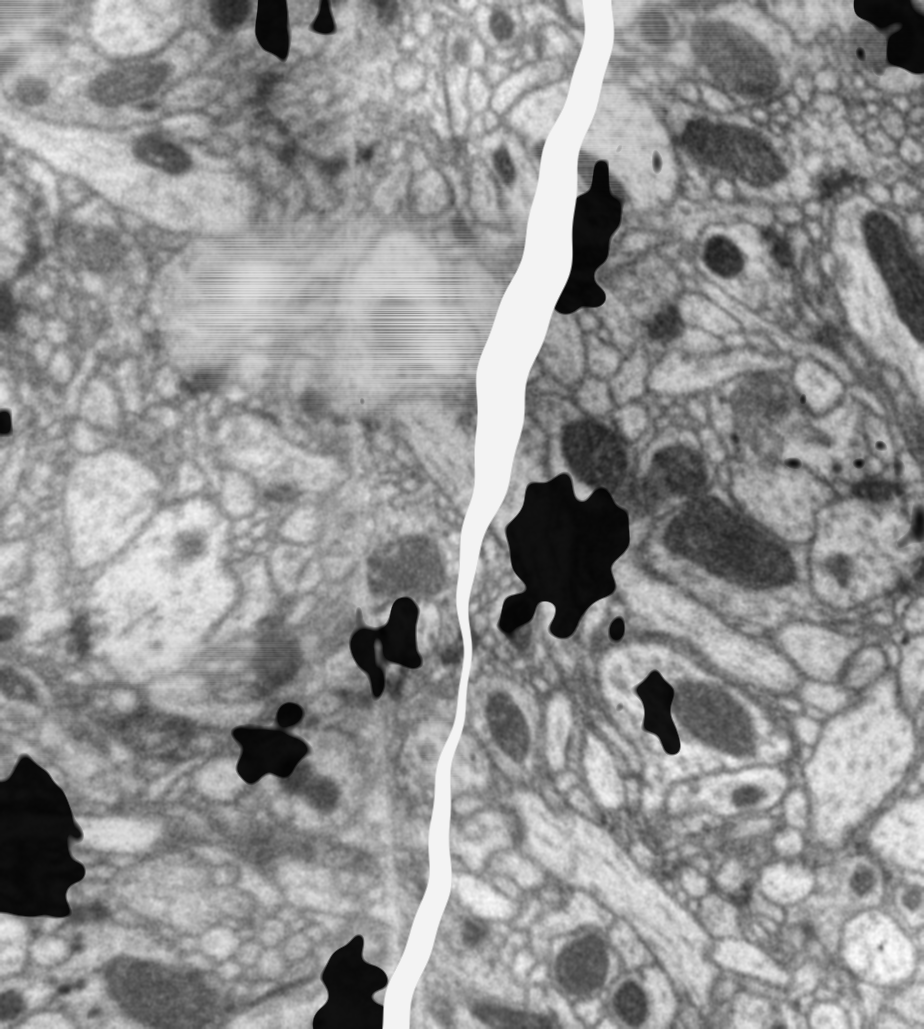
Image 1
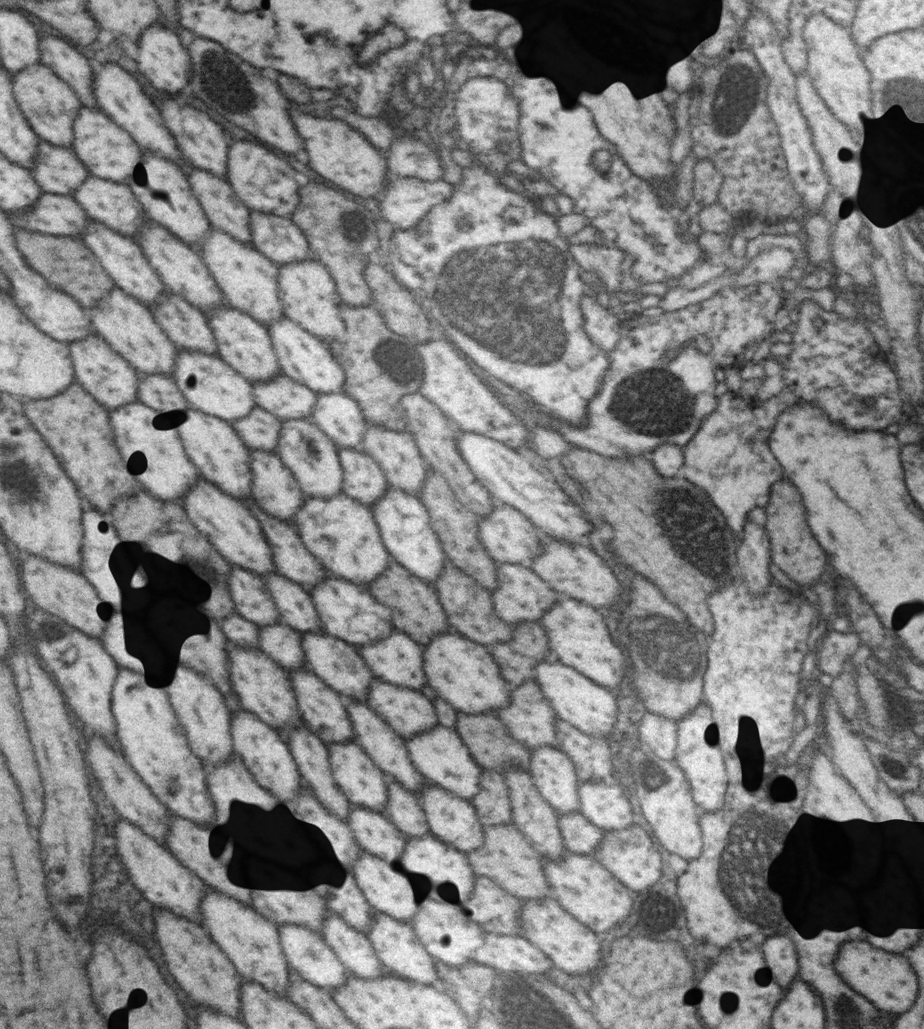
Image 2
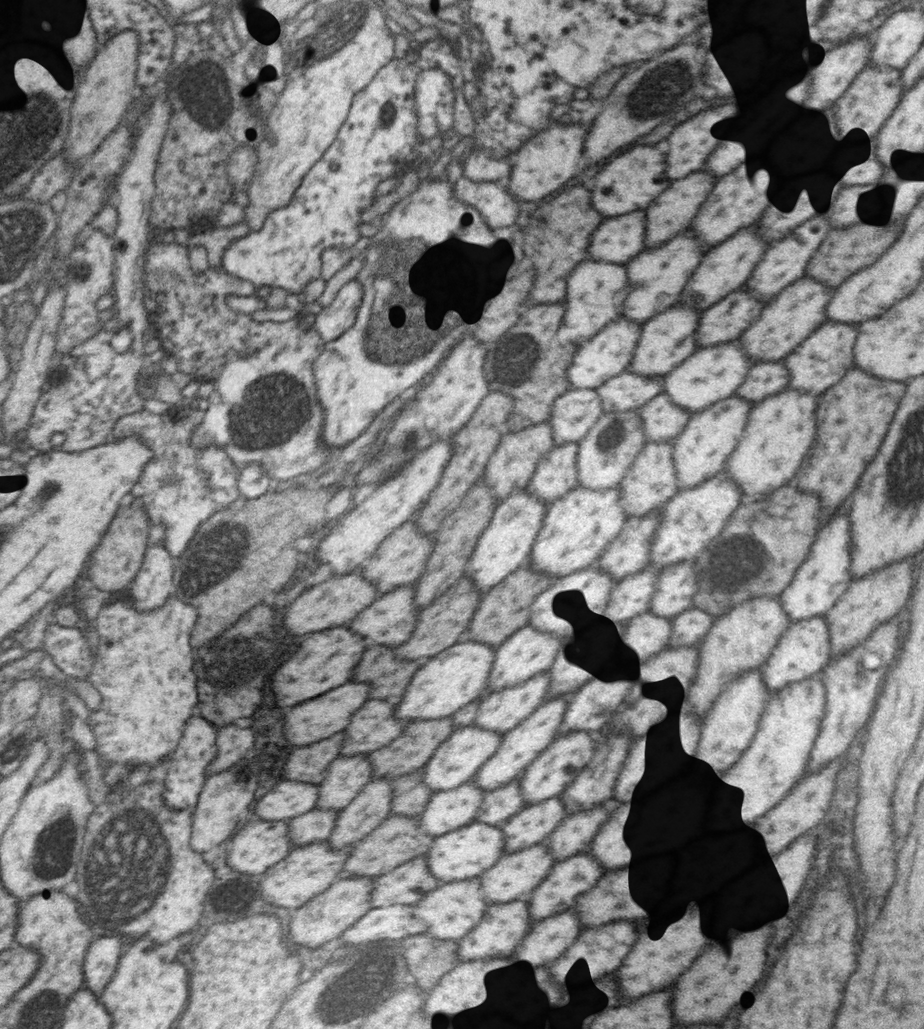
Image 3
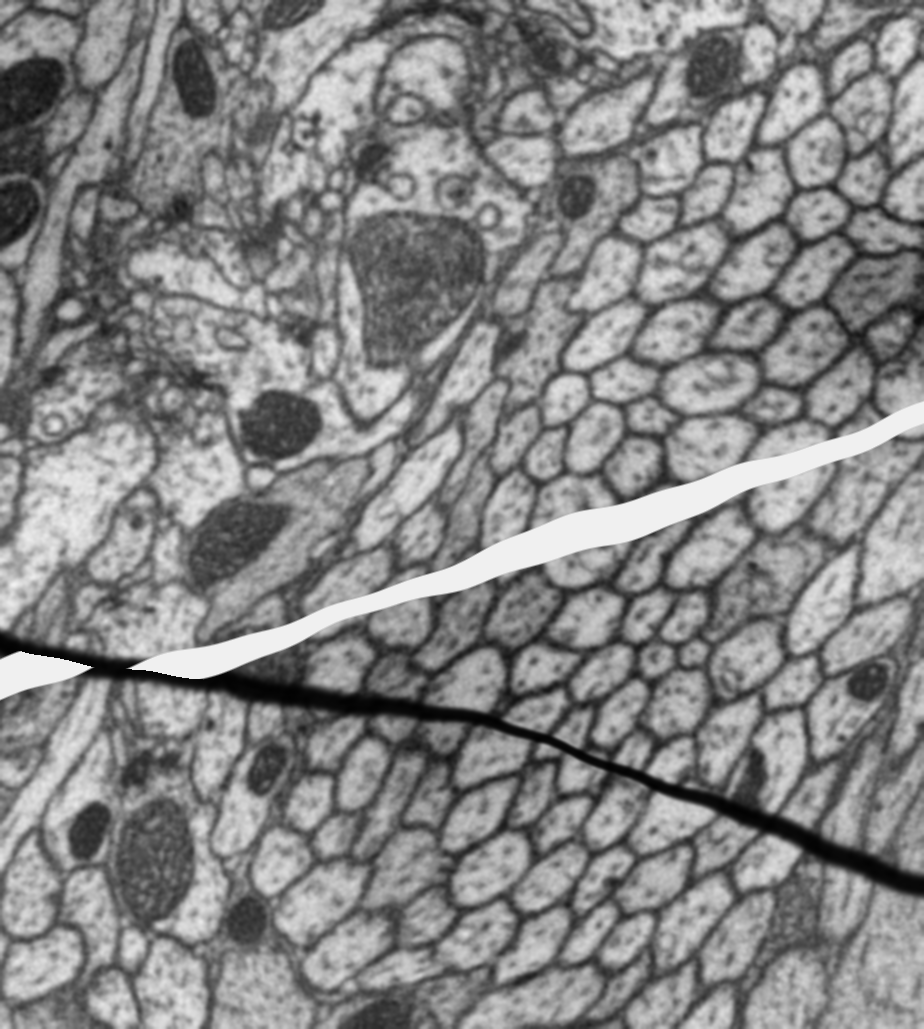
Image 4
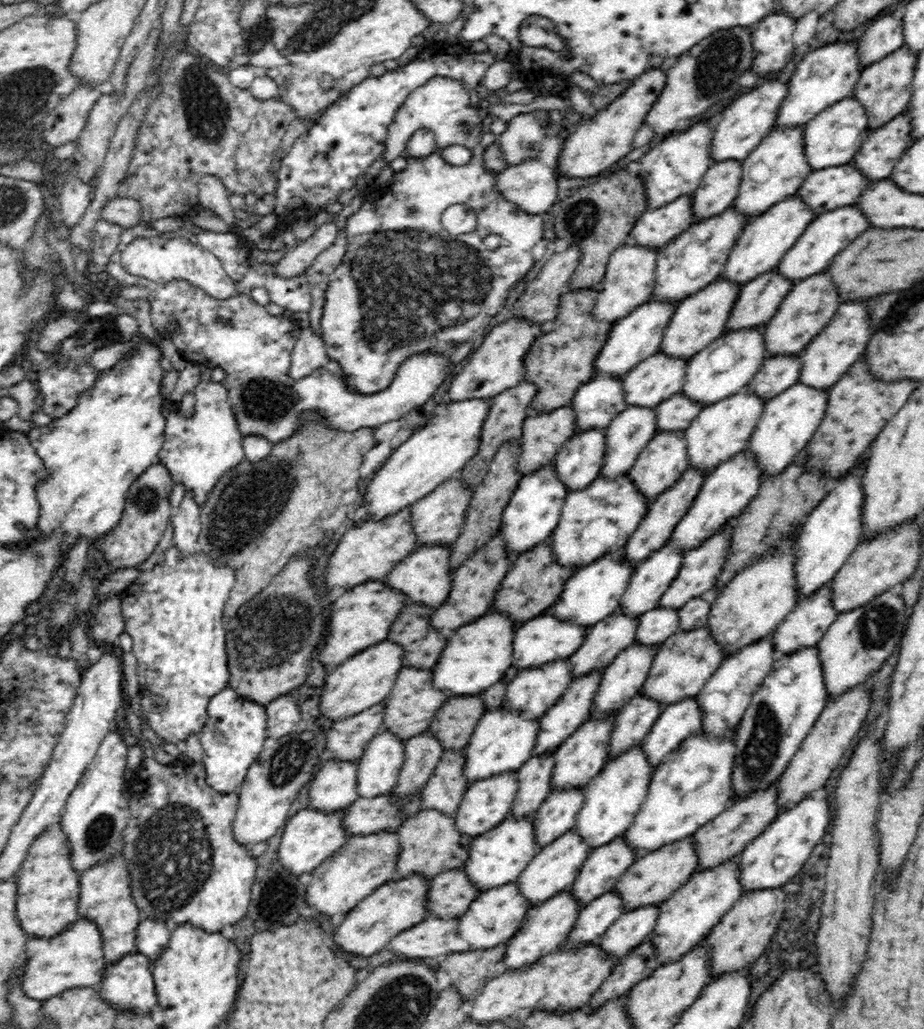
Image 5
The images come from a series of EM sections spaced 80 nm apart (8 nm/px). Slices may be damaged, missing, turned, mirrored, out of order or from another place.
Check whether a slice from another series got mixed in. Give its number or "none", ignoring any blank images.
1

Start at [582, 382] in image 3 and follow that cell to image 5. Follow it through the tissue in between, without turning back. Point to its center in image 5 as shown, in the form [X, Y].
[633, 339]

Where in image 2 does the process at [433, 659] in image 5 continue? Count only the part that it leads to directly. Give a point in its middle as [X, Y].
[516, 660]

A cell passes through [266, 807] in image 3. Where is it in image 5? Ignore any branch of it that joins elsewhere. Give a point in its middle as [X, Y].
[335, 785]

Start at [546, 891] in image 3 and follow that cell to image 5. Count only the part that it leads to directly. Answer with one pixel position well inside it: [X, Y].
[606, 864]

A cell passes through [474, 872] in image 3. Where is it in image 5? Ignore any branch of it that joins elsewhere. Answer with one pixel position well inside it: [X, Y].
[497, 858]

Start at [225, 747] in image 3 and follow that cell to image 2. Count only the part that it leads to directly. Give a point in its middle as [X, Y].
[657, 736]

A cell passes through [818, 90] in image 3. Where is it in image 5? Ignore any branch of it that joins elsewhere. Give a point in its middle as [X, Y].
[886, 34]

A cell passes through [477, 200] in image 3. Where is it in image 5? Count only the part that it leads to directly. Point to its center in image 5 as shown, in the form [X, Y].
[532, 186]

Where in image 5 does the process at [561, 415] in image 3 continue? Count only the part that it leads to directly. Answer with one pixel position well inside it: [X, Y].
[597, 404]

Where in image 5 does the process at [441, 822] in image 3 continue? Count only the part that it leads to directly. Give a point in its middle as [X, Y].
[487, 804]

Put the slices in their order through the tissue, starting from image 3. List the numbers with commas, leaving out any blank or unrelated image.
3, 2, 4, 5

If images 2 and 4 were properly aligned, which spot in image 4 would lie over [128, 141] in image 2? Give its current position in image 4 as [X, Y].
[785, 150]

